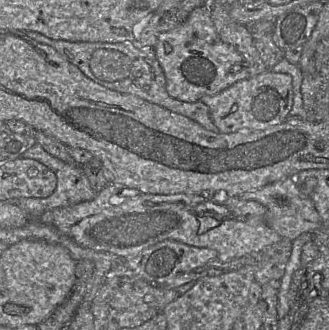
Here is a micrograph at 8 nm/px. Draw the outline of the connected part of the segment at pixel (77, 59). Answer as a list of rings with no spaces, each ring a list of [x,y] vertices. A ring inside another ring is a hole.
[[[25,32],[24,35],[38,43],[55,49],[68,62],[76,66],[87,78],[110,90],[131,94],[148,102],[162,106],[172,112],[186,116],[205,129],[219,133],[211,119],[209,108],[200,100],[183,102],[171,97],[166,90],[164,71],[160,66],[153,48],[136,48],[131,43],[118,42],[69,42],[53,40],[37,32]]]

